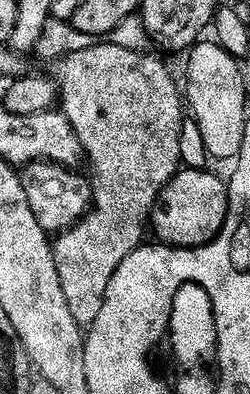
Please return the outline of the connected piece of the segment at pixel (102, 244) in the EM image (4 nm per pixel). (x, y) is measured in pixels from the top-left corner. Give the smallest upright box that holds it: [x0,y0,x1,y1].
[52,43,186,327]

